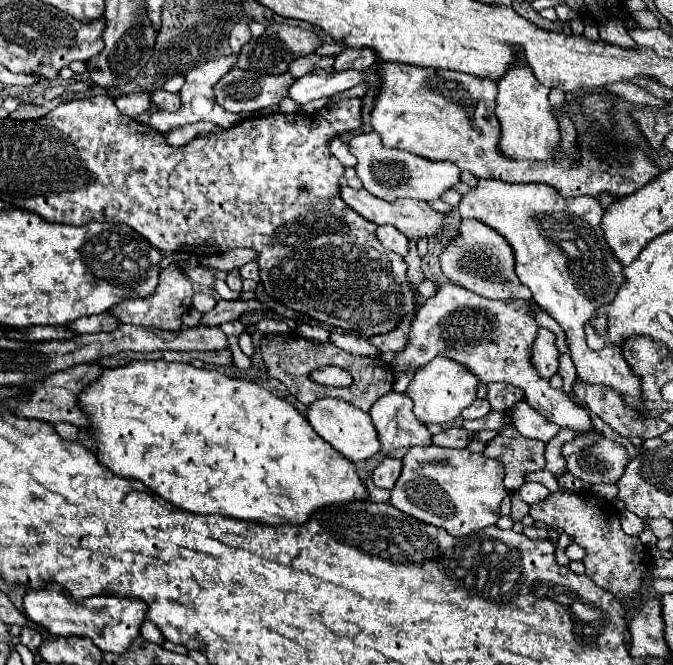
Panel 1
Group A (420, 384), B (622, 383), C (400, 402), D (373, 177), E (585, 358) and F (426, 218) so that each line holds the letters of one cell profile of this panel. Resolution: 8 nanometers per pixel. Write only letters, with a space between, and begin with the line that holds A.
A
B E
C
D
F

